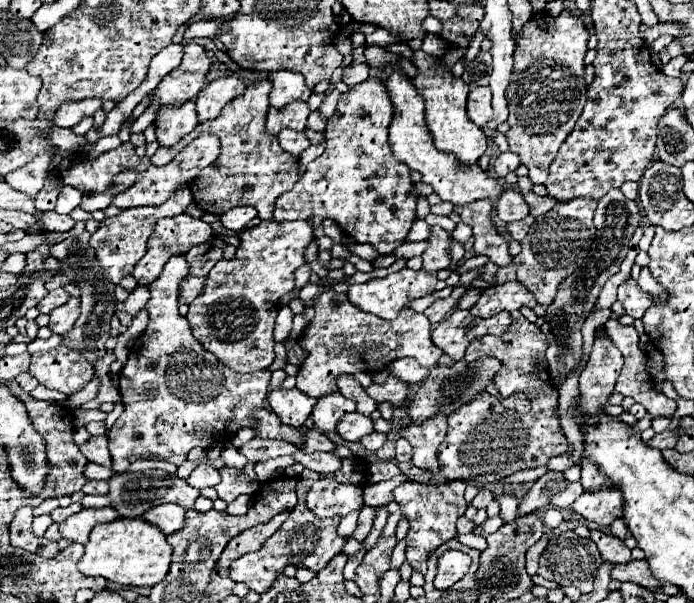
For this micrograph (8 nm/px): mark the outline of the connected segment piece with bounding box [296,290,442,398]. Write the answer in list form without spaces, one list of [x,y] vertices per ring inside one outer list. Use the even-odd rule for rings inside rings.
[[[326,290],[314,300],[314,310],[316,316],[310,322],[310,328],[300,338],[300,344],[304,350],[308,350],[308,356],[296,376],[296,388],[302,390],[306,396],[322,398],[336,392],[336,378],[340,374],[354,374],[356,366],[360,364],[364,370],[382,370],[392,360],[410,356],[416,358],[422,366],[432,368],[442,356],[442,350],[436,348],[430,340],[430,320],[410,308],[404,308],[394,320],[382,320],[352,306],[346,294]],[[364,356],[378,356],[378,360],[370,364],[370,360],[364,360]]]

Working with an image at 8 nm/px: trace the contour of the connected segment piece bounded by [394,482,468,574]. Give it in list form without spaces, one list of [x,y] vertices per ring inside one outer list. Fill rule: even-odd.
[[[404,482],[394,490],[394,500],[400,504],[402,514],[410,520],[410,532],[406,536],[408,542],[406,558],[414,570],[424,574],[428,554],[456,536],[456,520],[466,512],[468,506],[464,500],[464,490],[466,490],[466,482],[446,482],[430,488],[428,484]]]

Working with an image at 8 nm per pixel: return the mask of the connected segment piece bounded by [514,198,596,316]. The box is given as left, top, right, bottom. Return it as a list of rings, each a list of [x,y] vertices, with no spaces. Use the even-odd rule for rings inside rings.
[[[572,198],[568,202],[558,202],[544,216],[534,220],[526,238],[520,242],[522,252],[514,258],[514,264],[518,266],[518,282],[522,282],[536,298],[536,306],[532,308],[536,316],[546,314],[546,308],[554,302],[558,284],[568,278],[568,274],[572,274],[572,270],[576,270],[588,256],[594,238],[594,210],[594,198]]]

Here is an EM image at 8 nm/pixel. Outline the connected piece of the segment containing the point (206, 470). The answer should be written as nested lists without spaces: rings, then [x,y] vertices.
[[[202,462],[192,470],[192,474],[186,482],[196,486],[198,490],[208,488],[208,486],[216,486],[220,482],[220,472],[216,468],[212,468],[208,462]]]

